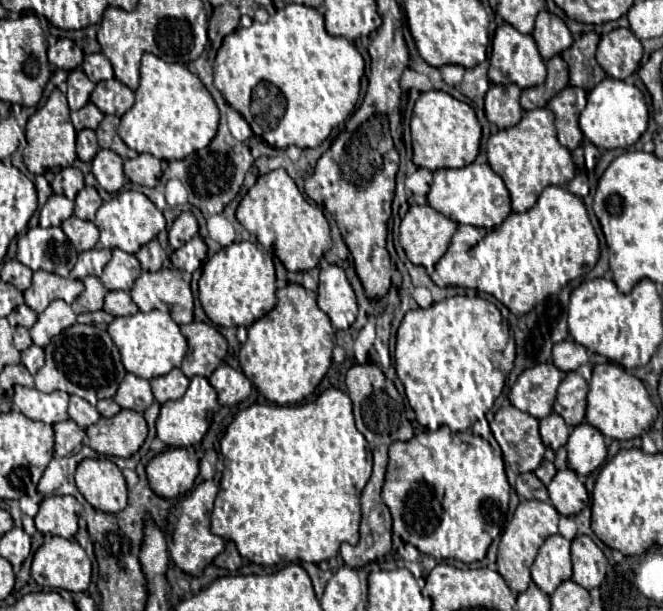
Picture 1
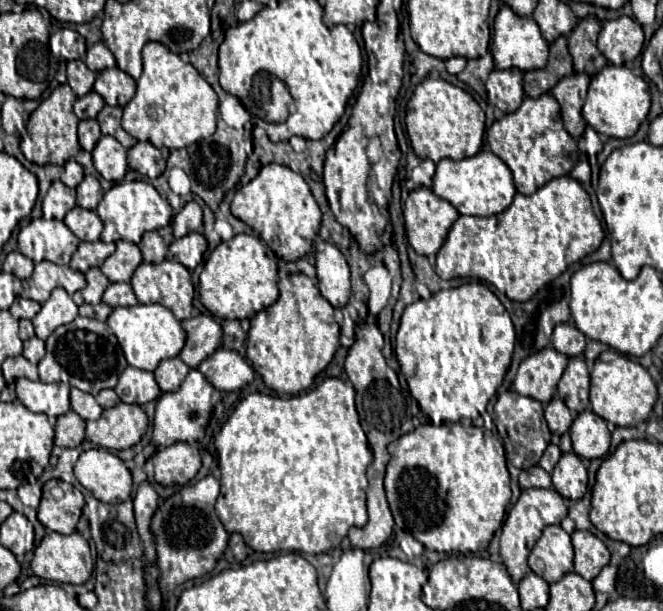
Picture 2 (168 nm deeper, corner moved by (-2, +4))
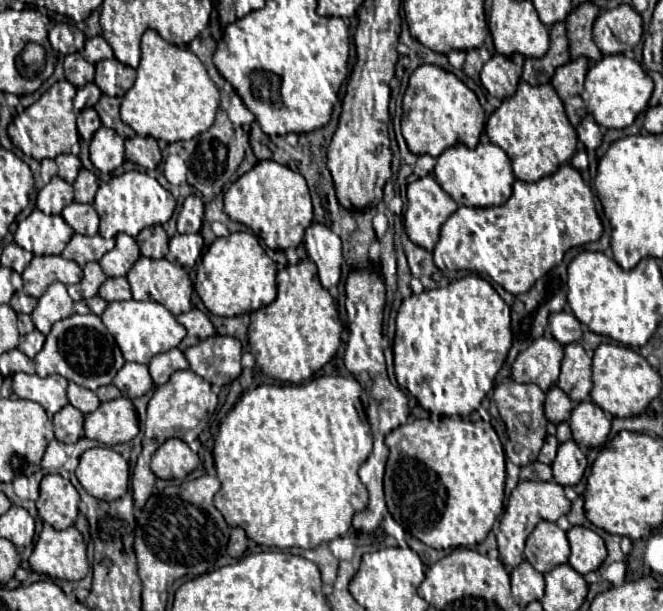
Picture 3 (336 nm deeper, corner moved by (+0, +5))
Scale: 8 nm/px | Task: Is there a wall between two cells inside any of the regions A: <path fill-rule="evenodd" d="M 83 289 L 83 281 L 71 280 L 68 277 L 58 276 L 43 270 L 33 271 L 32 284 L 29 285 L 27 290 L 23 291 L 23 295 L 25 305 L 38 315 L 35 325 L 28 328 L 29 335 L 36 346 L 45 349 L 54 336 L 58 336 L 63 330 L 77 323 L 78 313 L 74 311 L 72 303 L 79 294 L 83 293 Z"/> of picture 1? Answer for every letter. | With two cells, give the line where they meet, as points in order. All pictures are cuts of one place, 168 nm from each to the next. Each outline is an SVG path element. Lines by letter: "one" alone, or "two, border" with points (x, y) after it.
A: two, border (71, 305), (62, 299), (54, 299), (38, 315)

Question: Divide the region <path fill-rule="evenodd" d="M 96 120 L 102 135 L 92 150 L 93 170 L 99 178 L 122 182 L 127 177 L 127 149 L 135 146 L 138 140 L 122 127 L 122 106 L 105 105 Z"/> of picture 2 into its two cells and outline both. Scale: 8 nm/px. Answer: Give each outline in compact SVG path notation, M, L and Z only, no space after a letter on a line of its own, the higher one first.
M105 105L102 111L99 112L96 120L99 124L102 135L113 136L125 149L131 148L137 144L133 136L122 127L122 106Z
M101 135L92 150L94 172L97 176L113 183L119 183L127 177L127 149L113 136Z

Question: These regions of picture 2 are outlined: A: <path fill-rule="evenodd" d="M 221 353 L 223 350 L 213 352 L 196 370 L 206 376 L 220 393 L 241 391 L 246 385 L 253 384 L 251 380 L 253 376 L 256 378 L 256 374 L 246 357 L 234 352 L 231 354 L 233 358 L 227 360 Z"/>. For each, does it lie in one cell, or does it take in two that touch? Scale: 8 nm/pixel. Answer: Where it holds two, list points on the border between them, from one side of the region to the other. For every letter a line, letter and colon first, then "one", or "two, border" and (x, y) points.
A: one

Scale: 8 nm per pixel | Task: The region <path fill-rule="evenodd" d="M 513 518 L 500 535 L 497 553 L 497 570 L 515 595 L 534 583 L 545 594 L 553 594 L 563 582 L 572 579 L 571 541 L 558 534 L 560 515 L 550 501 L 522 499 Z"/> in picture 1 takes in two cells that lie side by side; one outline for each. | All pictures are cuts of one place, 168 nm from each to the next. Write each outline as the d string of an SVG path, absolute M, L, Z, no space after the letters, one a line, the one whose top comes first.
M522 499L516 509L513 518L508 521L508 525L500 535L496 572L500 572L510 590L515 595L519 595L532 584L531 566L537 557L539 548L545 543L546 538L558 534L560 515L557 513L557 509L550 504L550 501Z
M555 534L546 538L531 566L532 583L553 594L563 582L572 579L571 541Z

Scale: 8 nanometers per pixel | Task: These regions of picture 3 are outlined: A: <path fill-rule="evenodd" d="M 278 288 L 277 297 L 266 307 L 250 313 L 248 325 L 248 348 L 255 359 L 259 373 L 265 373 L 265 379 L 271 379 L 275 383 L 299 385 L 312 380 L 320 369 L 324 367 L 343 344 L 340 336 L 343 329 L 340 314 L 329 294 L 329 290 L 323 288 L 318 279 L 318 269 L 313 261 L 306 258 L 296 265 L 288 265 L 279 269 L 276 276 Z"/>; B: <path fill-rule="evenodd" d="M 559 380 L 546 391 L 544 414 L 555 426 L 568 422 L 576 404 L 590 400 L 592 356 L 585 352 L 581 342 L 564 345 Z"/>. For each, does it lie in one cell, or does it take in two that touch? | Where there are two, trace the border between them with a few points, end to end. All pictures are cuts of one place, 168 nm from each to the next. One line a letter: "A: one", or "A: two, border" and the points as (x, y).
A: one
B: two, border (556, 384), (565, 394), (575, 404)

